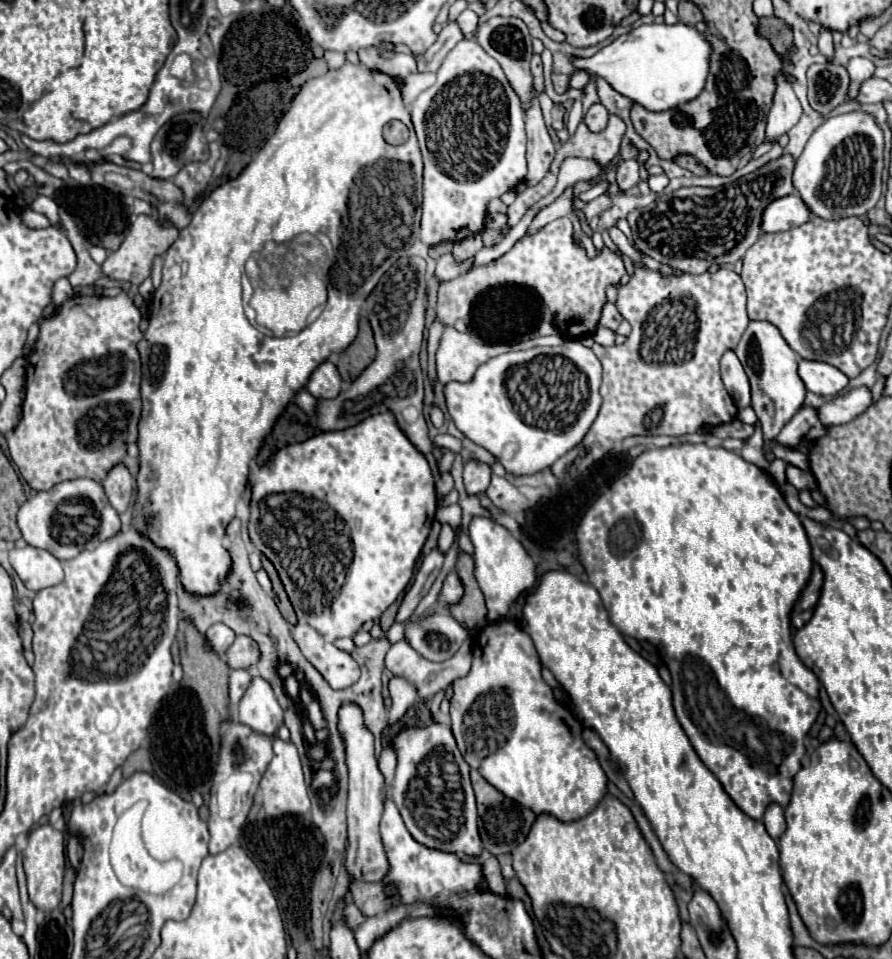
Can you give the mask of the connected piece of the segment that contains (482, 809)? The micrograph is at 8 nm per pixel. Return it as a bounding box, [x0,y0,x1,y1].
[471,769,535,855]

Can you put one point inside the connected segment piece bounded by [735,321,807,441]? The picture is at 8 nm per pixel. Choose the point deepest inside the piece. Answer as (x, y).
(777, 392)

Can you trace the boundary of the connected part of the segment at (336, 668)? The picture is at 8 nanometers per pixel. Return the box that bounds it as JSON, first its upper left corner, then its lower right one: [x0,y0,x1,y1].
[293,623,359,689]

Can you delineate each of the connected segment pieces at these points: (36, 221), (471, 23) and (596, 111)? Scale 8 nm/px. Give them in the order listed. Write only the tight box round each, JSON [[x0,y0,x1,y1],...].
[[21,209,51,229],[457,9,477,39],[585,103,609,133]]

